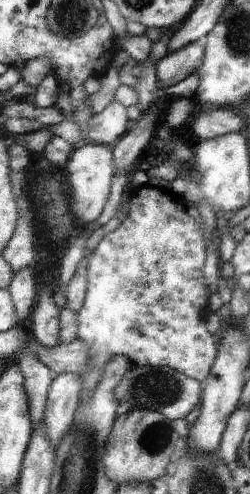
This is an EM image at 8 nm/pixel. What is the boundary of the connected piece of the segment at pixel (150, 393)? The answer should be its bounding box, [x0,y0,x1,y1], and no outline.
[114,366,201,422]

